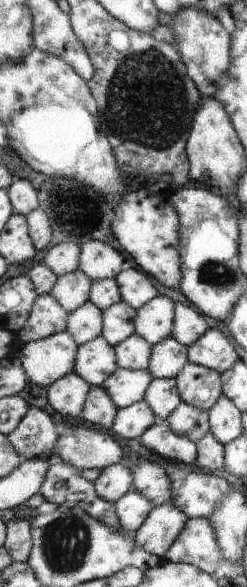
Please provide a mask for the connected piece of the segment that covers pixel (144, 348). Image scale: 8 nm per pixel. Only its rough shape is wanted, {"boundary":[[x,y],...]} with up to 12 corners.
{"boundary":[[134,334],[115,347],[119,367],[151,369],[154,347]]}

